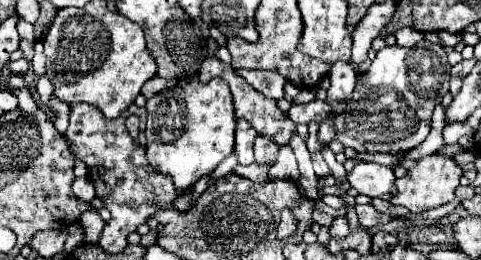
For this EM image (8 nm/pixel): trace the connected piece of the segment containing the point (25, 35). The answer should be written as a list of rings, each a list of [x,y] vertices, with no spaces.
[[[18,17],[18,33],[20,33],[20,49],[24,57],[30,61],[34,55],[34,25],[28,23],[24,17]]]

